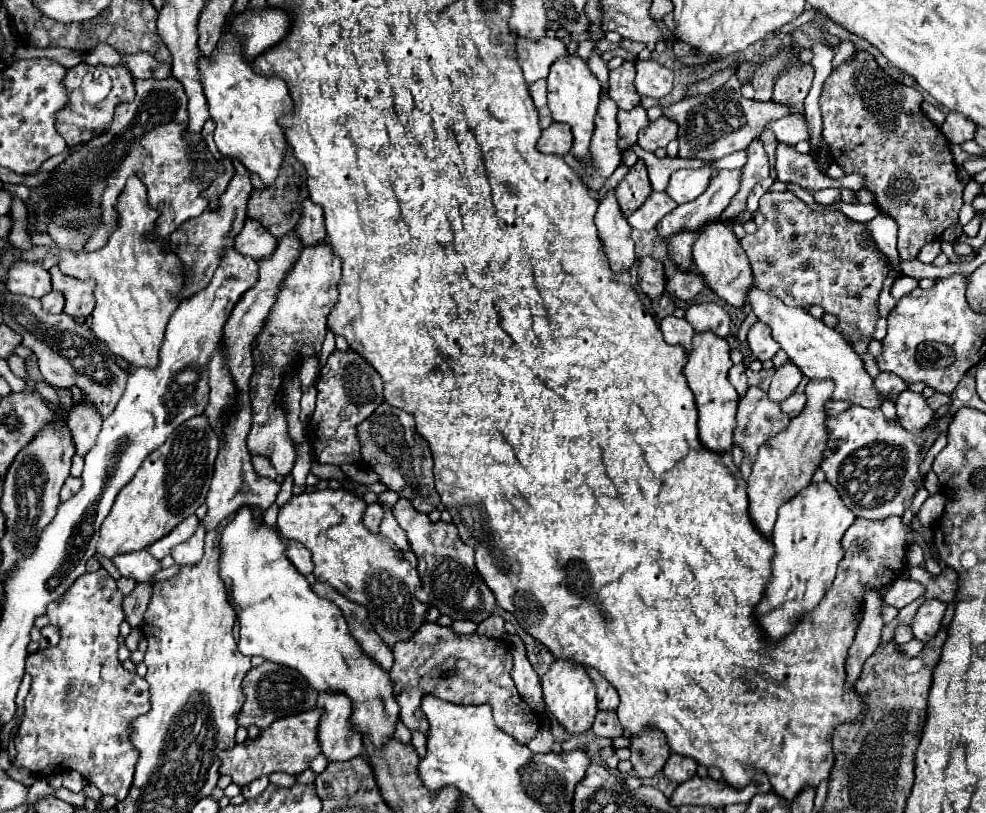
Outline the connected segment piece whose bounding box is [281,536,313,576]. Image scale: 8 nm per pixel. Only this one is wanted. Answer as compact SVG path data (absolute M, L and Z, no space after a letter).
M281 536L281 540L287 544L285 556L289 556L291 564L293 564L293 566L303 574L303 576L311 574L311 572L313 572L311 552L309 552L303 544L299 544L299 542L295 542L295 540L287 540L287 538L283 538L283 536Z

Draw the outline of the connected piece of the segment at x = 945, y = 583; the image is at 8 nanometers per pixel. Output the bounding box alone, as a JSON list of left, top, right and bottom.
[911,566,957,628]

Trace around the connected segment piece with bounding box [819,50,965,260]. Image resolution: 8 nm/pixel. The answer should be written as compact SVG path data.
M863 50L855 52L855 56L851 56L851 60L847 60L847 64L841 64L839 68L835 68L835 70L831 72L831 76L829 76L829 78L825 80L825 84L823 84L823 92L821 92L821 98L819 98L819 106L821 106L821 112L823 112L823 124L825 124L825 128L823 128L823 140L825 140L827 146L829 146L829 152L831 152L831 156L833 156L833 162L839 164L845 174L861 174L861 176L865 178L865 188L867 188L869 192L873 192L873 196L875 196L875 206L877 206L883 214L891 216L891 218L897 222L897 226L899 226L897 250L899 250L899 258L901 258L901 260L913 260L913 258L917 258L919 250L921 250L927 242L937 240L937 238L943 234L945 228L955 226L955 224L957 224L957 218L959 218L959 208L963 206L961 194L963 194L963 190L965 190L965 184L957 178L957 166L955 166L955 162L953 162L953 154L951 154L949 142L947 142L947 138L943 136L943 132L923 114L921 102L923 102L923 96L921 96L915 88L909 88L909 86L905 86L903 82L893 80L887 72L883 72L883 68L879 68L879 64L875 62L873 54L863 52Z

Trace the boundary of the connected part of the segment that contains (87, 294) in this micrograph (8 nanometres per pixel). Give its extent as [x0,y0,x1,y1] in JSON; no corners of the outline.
[49,266,95,318]

